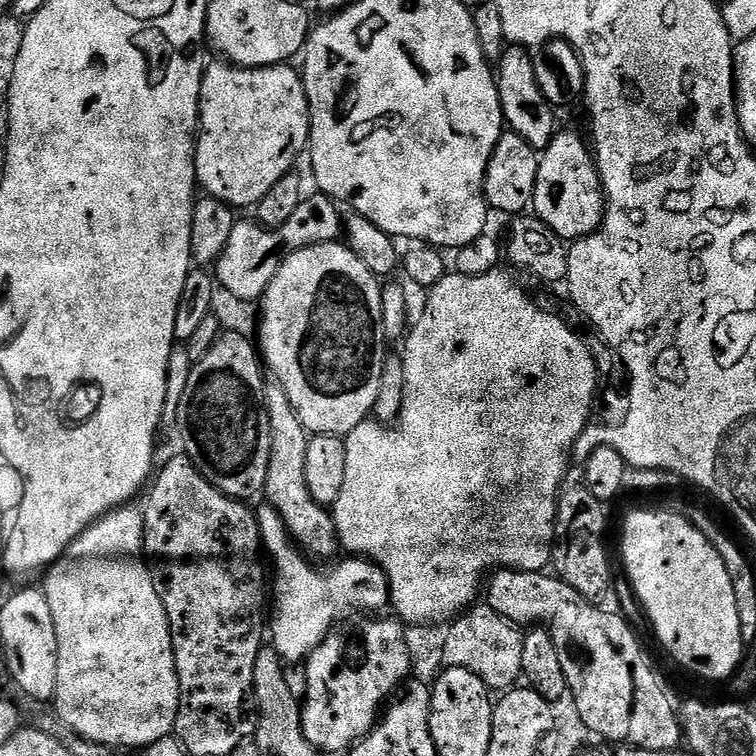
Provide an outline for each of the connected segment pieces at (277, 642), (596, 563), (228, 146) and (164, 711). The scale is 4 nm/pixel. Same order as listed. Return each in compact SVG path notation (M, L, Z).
M261 507L256 512L256 521L260 527L260 542L265 553L272 555L270 560L270 644L276 649L281 660L307 661L314 649L322 643L333 628L357 614L380 614L390 604L388 594L388 579L382 569L371 560L363 558L344 558L341 564L331 566L317 566L305 553L290 542L286 526L280 515L273 508Z
M569 467L560 484L560 496L556 500L556 539L554 541L554 572L578 594L587 600L599 601L599 596L612 580L612 568L608 565L608 544L604 535L608 532L608 508L594 498L587 485L584 469Z
M216 62L220 64L209 63L204 70L202 78L202 90L200 91L200 123L198 125L198 135L196 138L196 183L207 195L218 198L226 202L233 210L240 208L251 209L257 205L260 200L266 198L275 184L288 173L291 173L296 167L296 159L300 155L305 155L308 148L308 135L312 127L310 126L310 114L308 113L308 99L304 89L304 77L299 71L292 69L291 63L275 64L269 68L237 68L231 62Z
M125 506L115 508L102 520L90 525L74 543L68 545L67 553L60 557L43 577L42 591L49 603L53 615L54 631L57 635L58 676L54 697L54 712L64 720L71 730L92 743L103 744L109 750L115 748L138 748L144 750L149 745L173 735L176 727L176 715L180 713L180 683L174 662L174 646L170 634L170 622L166 614L166 606L162 606L162 598L152 581L149 565L142 559L144 556L144 514L139 507Z

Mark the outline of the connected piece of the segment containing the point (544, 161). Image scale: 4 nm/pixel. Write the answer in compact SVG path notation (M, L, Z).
M557 131L543 149L532 199L534 216L565 242L575 242L600 229L604 222L604 188L589 145L572 132Z

